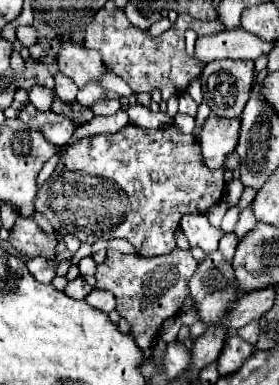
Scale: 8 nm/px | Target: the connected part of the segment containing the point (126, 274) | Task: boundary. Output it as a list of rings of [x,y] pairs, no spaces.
[[[175,249],[167,253],[167,261],[143,261],[139,255],[125,255],[121,251],[107,251],[103,263],[95,269],[95,289],[111,291],[117,299],[119,315],[131,325],[131,335],[139,349],[149,349],[159,337],[161,325],[179,315],[179,309],[189,295],[189,279],[197,269],[191,251]]]

